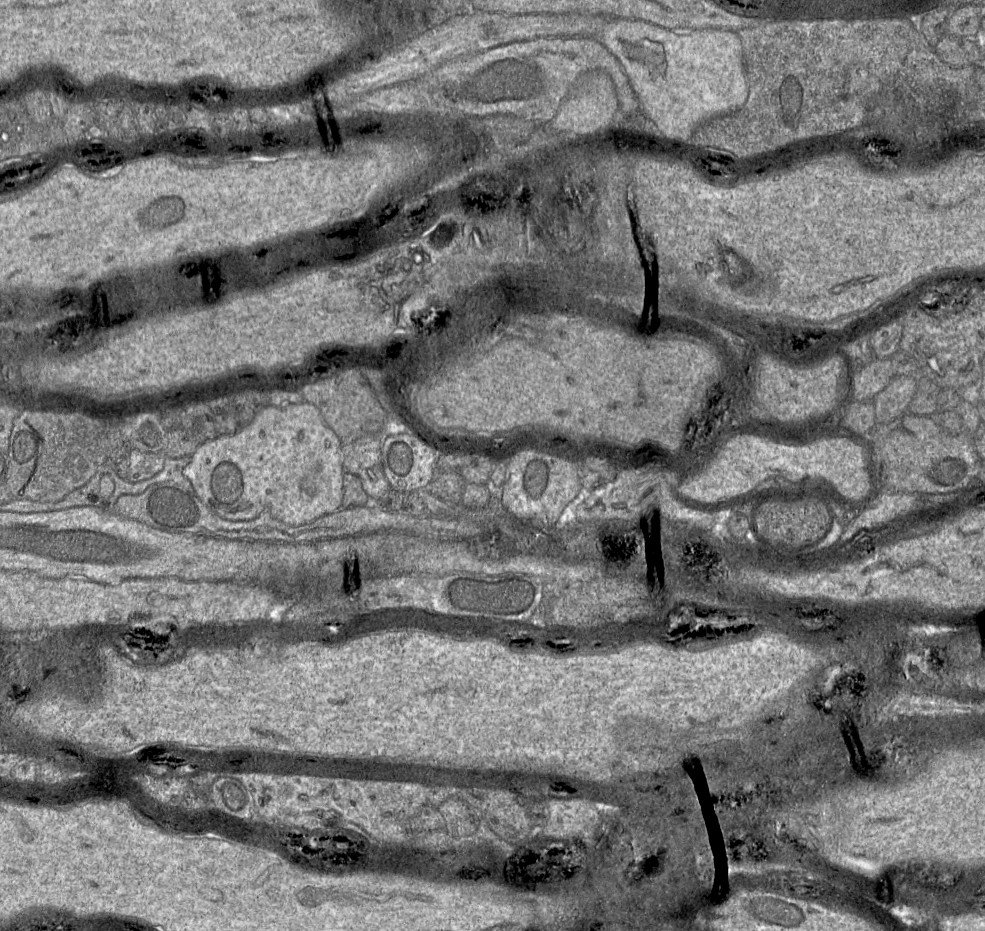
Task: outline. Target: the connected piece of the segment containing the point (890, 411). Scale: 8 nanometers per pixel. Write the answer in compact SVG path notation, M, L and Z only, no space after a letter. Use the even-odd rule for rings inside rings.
M895 376L872 400L877 425L889 424L908 411L918 386L918 376Z

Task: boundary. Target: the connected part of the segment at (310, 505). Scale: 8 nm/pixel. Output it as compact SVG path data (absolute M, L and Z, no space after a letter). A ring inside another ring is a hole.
M306 401L286 406L267 406L261 409L248 425L241 427L235 434L218 436L200 444L191 455L190 462L183 469L183 475L191 482L195 495L221 518L232 521L246 521L255 519L263 511L268 511L274 518L289 526L304 525L323 515L339 510L343 499L343 474L342 442L340 438L326 425L320 410Z

